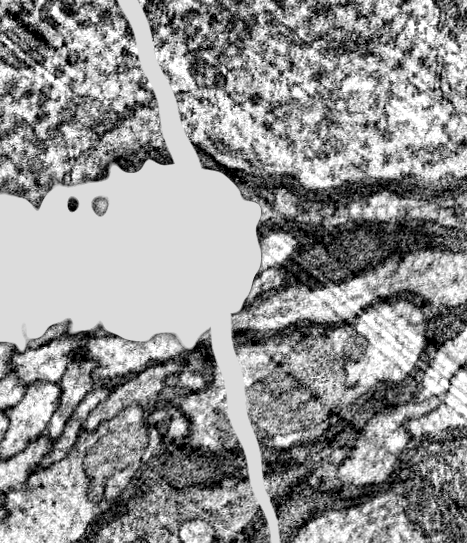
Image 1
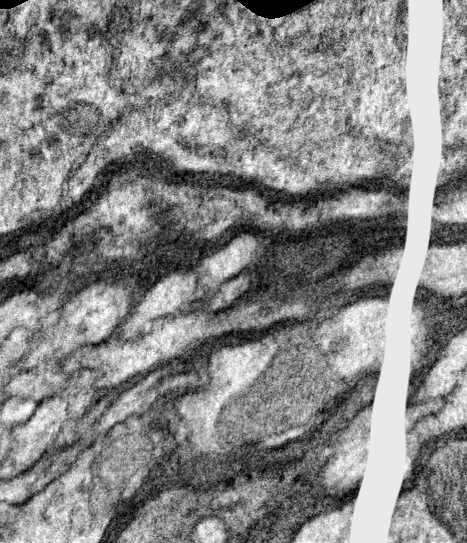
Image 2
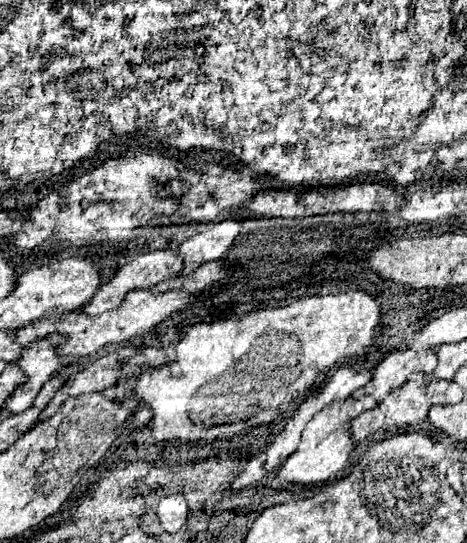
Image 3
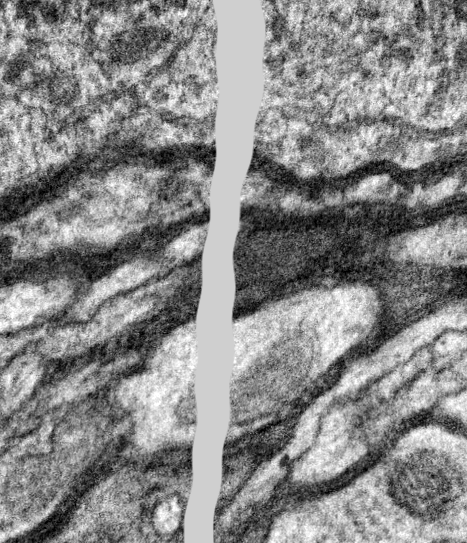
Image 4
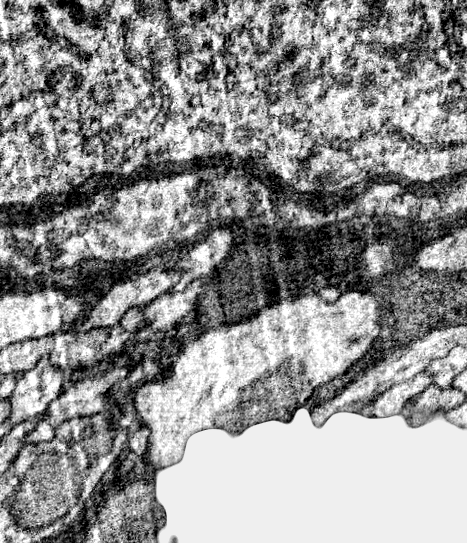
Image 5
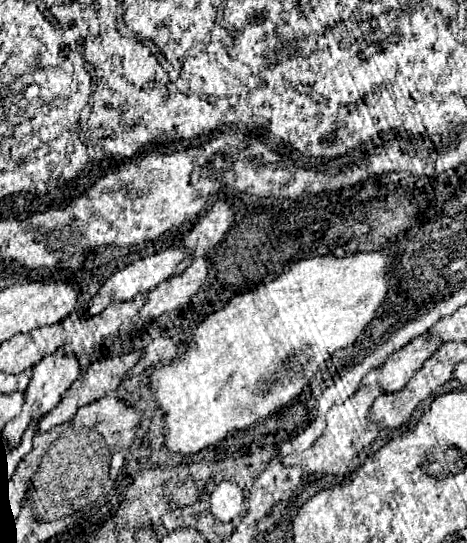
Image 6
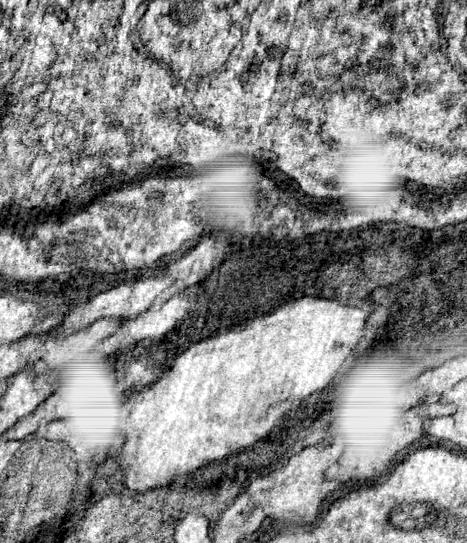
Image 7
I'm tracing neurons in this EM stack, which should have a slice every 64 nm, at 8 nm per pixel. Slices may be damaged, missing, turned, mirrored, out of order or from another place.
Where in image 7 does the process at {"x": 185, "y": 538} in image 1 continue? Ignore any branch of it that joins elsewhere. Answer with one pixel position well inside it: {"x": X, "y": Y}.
{"x": 192, "y": 535}

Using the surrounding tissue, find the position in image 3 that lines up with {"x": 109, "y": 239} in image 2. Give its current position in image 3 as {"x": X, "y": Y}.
{"x": 99, "y": 206}

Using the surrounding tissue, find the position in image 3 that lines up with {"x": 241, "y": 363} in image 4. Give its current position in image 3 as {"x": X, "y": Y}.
{"x": 219, "y": 366}

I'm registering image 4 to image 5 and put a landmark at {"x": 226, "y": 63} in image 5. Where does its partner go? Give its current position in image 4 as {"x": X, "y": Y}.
{"x": 185, "y": 55}

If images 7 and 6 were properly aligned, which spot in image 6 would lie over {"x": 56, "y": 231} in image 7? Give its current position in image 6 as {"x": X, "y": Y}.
{"x": 59, "y": 220}

